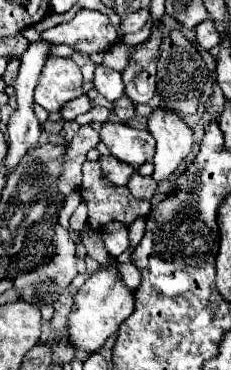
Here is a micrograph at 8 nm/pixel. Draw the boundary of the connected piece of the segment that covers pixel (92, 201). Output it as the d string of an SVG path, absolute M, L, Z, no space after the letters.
M85 161L85 163L83 163L81 197L83 197L83 201L87 203L87 209L89 209L87 223L89 223L89 227L95 229L95 231L101 231L101 229L103 229L107 223L111 223L111 221L119 221L119 223L131 225L135 219L145 217L145 215L149 215L149 211L151 211L151 203L149 203L149 201L135 199L135 197L129 193L127 187L109 185L109 181L103 177L103 173L101 173L101 169L99 169L99 161Z

